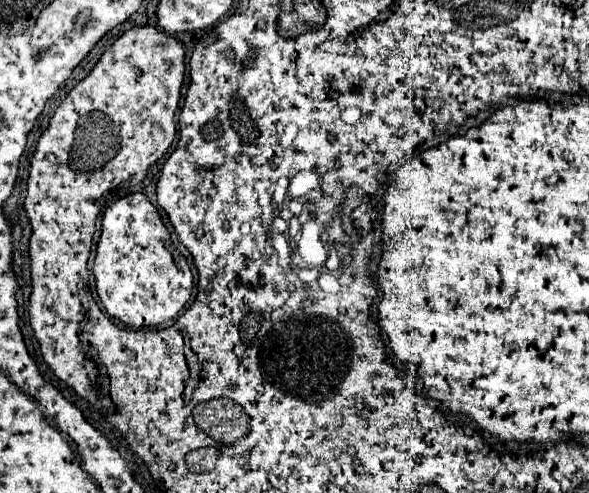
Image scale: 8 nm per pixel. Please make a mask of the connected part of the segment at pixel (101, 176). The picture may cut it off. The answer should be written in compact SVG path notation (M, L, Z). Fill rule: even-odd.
M134 26L132 30L124 32L96 62L90 74L78 82L66 100L58 106L56 114L50 120L48 130L40 136L32 166L30 166L30 180L28 180L28 196L26 196L26 214L32 224L32 238L30 238L30 270L32 270L32 296L30 296L30 322L34 334L40 342L42 356L46 364L54 370L54 374L70 384L80 396L87 397L91 404L100 407L108 413L97 395L89 391L90 386L100 383L98 365L94 360L82 354L80 342L80 324L86 318L84 306L80 302L79 282L88 278L86 262L92 250L95 220L100 214L100 200L108 196L110 190L122 184L140 184L148 168L162 158L176 134L174 112L180 102L180 88L184 82L186 62L184 44L160 32L154 26Z

